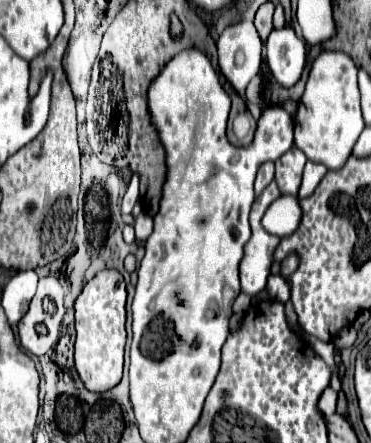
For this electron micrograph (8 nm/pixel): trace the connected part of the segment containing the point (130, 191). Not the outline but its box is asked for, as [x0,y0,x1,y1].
[122,174,140,214]

